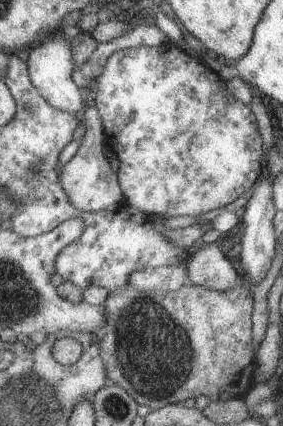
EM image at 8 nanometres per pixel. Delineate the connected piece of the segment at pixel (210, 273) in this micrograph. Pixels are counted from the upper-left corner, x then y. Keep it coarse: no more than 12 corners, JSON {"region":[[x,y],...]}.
{"region":[[199,247],[185,263],[193,285],[224,292],[243,281],[219,249]]}

